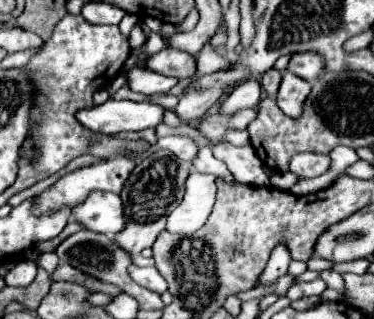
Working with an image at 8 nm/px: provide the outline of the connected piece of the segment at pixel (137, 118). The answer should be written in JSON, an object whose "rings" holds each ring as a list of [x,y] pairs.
{"rings":[[[109,99],[103,105],[79,111],[77,119],[93,131],[115,135],[123,131],[143,131],[149,127],[157,127],[165,111],[167,111],[165,107],[149,101],[135,103]]]}

